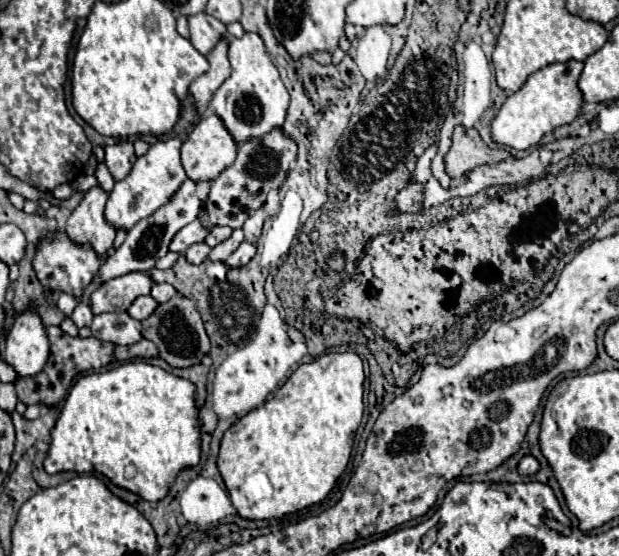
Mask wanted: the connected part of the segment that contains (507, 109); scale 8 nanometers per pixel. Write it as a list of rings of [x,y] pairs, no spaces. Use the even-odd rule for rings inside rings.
[[[575,59],[567,63],[553,63],[535,71],[519,91],[507,97],[507,101],[499,109],[497,117],[491,123],[493,141],[519,151],[529,149],[531,145],[537,145],[547,131],[553,131],[555,127],[567,125],[573,119],[577,119],[583,105],[583,95],[577,87],[581,71],[583,71],[583,61]]]

